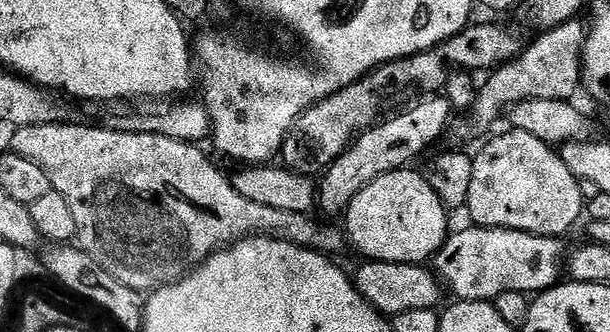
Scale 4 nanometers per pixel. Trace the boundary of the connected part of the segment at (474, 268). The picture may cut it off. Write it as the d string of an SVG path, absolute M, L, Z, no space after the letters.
M469 228L451 232L432 261L441 284L449 292L451 289L458 301L494 303L506 293L537 295L559 284L558 276L564 273L563 242L559 238L533 237L515 229Z

